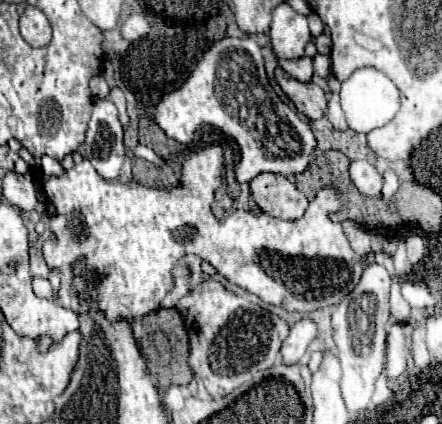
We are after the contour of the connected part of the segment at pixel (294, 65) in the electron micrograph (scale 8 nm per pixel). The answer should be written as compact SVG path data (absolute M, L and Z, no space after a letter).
M303 57L303 59L279 59L279 65L299 81L311 81L313 75L313 59Z

